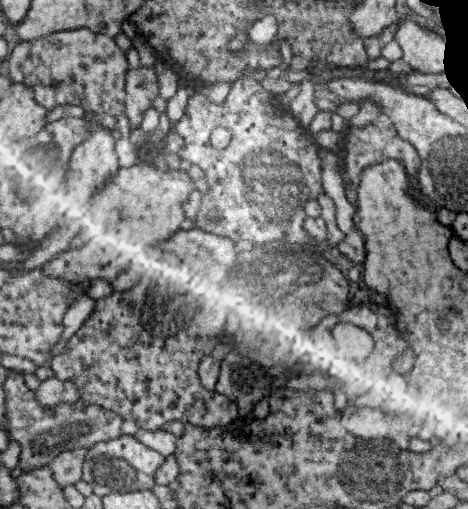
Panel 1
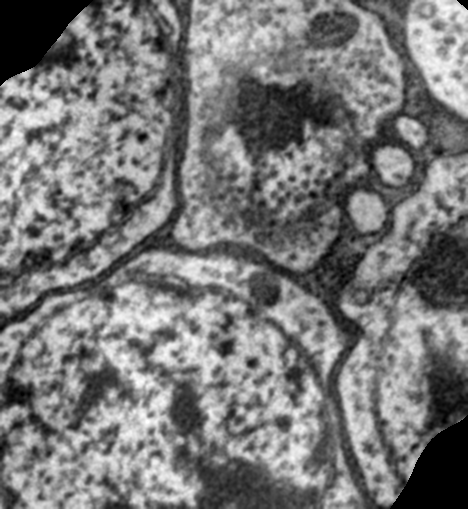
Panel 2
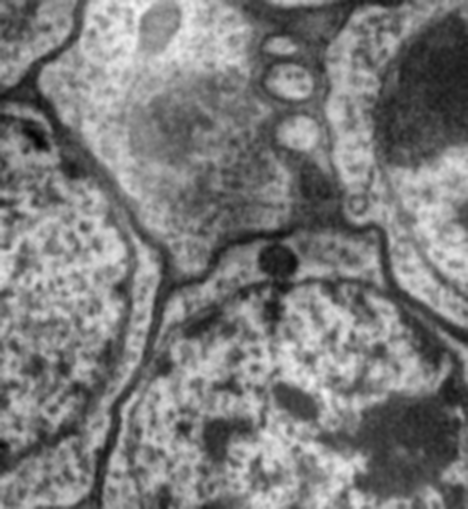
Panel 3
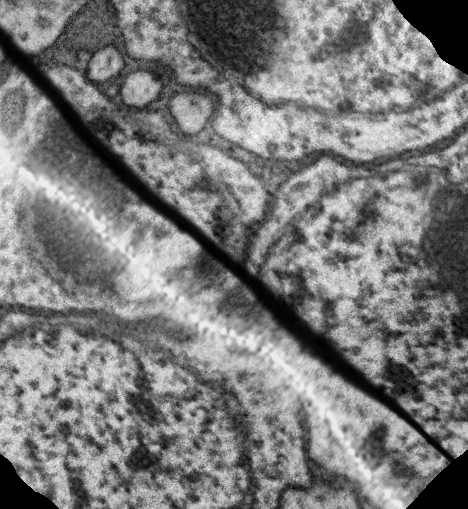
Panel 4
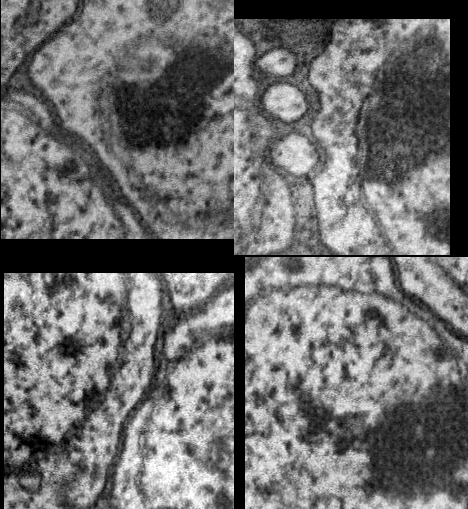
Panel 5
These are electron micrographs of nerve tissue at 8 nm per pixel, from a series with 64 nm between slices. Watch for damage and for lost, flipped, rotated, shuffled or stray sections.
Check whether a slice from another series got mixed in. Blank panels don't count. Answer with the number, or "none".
1

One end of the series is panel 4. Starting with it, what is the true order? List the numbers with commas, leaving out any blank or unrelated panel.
4, 5, 2, 3

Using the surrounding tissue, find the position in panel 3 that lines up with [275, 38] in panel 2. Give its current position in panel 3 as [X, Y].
[124, 63]

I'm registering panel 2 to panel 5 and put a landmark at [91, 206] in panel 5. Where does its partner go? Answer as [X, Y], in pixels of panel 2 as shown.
[146, 136]

